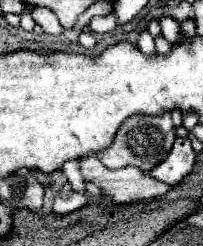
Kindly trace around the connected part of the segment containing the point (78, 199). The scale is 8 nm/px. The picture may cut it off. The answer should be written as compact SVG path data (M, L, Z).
M66 184L66 186L58 192L58 196L56 196L56 200L54 200L54 212L56 212L56 214L70 214L70 212L82 208L86 202L88 202L88 200L86 200L84 194L74 192L74 190L70 188L70 184Z

